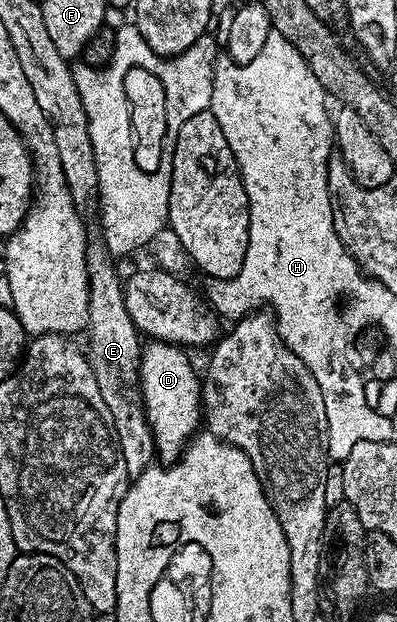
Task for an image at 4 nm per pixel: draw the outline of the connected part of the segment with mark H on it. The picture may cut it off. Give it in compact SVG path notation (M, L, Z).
M270 31L267 35L267 43L263 43L263 51L259 51L259 55L255 55L255 59L251 59L251 63L246 65L237 65L228 55L218 56L217 62L213 65L211 112L215 115L219 127L223 127L223 131L227 135L227 143L235 155L237 170L241 173L241 182L243 182L247 191L247 199L249 200L249 246L239 275L226 281L210 284L207 301L218 318L230 317L230 322L233 323L262 307L268 307L275 314L277 333L283 339L286 347L308 369L321 369L321 377L325 377L325 381L329 381L329 377L333 377L333 373L337 373L337 365L325 365L325 361L335 355L333 341L329 341L329 333L333 333L333 325L329 325L329 321L325 321L325 309L333 309L333 305L325 305L325 297L329 297L329 293L337 293L337 285L341 285L341 281L349 281L349 277L358 277L362 270L353 260L351 254L342 247L339 235L333 226L333 212L329 202L329 159L335 149L335 138L331 109L329 113L325 101L327 102L325 88L319 83L319 79L315 79L315 75L311 75L311 67L307 67L303 55L299 55L297 48L291 43L287 43L287 39L283 39L283 35Z

